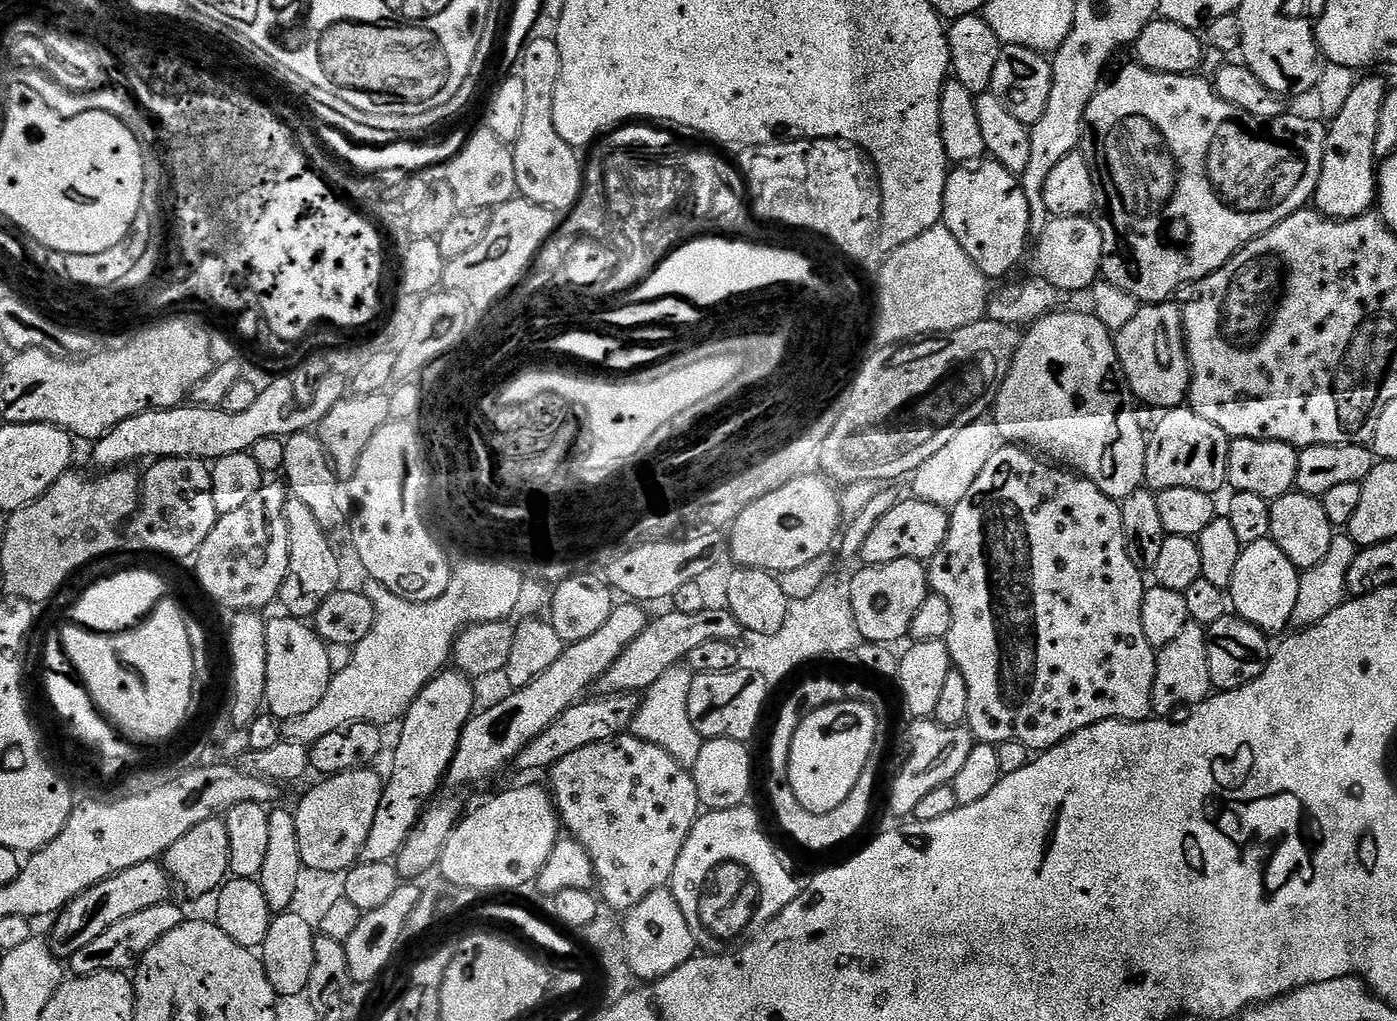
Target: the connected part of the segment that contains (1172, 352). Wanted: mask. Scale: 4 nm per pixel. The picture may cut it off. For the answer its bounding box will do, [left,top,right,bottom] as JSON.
[1114,303,1192,410]

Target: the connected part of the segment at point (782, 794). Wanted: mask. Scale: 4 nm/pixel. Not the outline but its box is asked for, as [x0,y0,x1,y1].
[766,738,884,852]

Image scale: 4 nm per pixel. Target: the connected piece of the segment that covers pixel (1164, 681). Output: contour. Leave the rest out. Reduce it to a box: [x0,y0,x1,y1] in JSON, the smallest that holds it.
[1152,622,1214,718]

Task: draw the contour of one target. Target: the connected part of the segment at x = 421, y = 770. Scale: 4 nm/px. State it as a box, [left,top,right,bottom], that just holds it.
[359,670,478,863]

